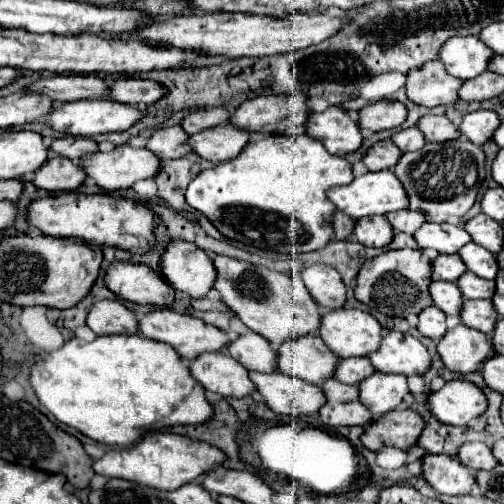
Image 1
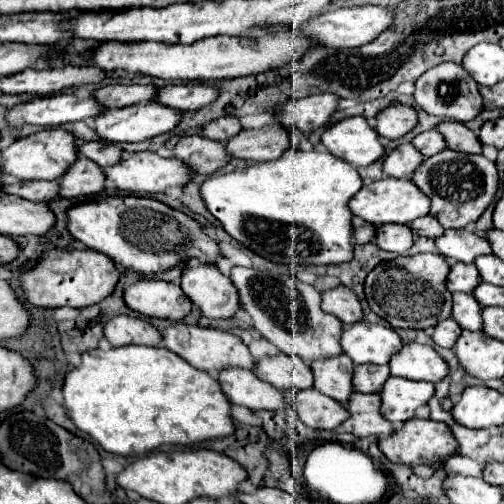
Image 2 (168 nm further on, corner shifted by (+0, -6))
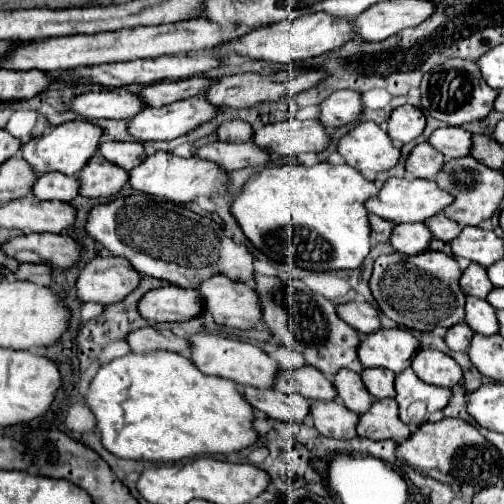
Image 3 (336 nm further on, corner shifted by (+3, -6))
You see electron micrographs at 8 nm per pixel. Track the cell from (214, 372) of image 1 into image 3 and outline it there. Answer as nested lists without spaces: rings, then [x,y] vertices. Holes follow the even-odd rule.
[[[244,386],[242,396],[252,408],[264,412],[268,418],[284,422],[304,422],[308,416],[310,400],[300,394],[284,394],[278,388],[254,388]]]

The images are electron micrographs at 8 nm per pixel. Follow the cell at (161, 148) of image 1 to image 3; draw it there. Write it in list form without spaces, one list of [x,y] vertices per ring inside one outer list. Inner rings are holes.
[[[216,140],[216,142],[196,148],[194,156],[216,162],[224,172],[240,170],[246,166],[264,166],[270,160],[268,152],[264,154],[262,148],[256,148],[256,144],[252,144],[250,140],[242,144],[230,144],[230,142]]]

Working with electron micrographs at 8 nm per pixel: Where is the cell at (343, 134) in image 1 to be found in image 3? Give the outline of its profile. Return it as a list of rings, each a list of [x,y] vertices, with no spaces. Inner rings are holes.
[[[360,122],[338,140],[338,154],[356,170],[382,172],[400,160],[400,148],[374,122]]]

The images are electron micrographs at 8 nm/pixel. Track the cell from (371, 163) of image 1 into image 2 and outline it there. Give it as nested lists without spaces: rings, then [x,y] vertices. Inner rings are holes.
[[[401,144],[385,158],[383,172],[393,178],[411,178],[415,168],[419,168],[423,160],[425,156],[417,148],[413,148],[413,144]]]

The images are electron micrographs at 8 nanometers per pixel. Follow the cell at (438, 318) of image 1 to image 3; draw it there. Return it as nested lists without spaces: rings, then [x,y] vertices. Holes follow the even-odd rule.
[[[460,322],[460,324],[454,324],[454,326],[450,326],[446,330],[444,342],[448,344],[450,350],[462,350],[462,352],[466,352],[472,336],[474,336],[474,332],[468,328],[468,324]]]

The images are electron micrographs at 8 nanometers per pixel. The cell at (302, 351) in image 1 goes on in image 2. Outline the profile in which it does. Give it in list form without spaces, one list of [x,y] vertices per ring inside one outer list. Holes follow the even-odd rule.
[[[335,356],[327,360],[315,360],[311,364],[315,376],[315,390],[335,398],[341,404],[347,404],[353,390],[353,360],[349,356]]]

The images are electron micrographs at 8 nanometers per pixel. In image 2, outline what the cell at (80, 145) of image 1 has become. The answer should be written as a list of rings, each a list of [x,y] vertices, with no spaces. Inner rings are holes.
[[[87,142],[79,146],[79,154],[91,158],[97,162],[101,168],[107,168],[111,164],[117,164],[119,158],[123,158],[123,148],[111,142]]]

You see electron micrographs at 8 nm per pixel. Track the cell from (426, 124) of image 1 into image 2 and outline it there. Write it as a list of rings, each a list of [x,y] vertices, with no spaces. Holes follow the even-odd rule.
[[[443,122],[443,124],[437,126],[437,130],[445,136],[447,148],[467,152],[467,154],[481,154],[483,144],[479,144],[479,136],[473,130],[469,130],[465,124]]]

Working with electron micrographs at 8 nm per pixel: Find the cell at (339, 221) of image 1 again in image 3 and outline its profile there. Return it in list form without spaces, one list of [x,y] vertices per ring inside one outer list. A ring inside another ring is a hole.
[[[368,216],[368,220],[370,220],[370,228],[372,228],[370,236],[376,242],[386,242],[390,238],[390,232],[392,232],[394,224],[390,224],[390,222],[386,222],[386,220],[378,218],[378,216]]]

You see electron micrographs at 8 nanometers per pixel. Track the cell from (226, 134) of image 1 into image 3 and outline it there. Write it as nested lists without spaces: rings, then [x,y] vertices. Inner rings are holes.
[[[290,118],[254,130],[252,142],[270,154],[296,158],[302,152],[322,152],[328,146],[328,136],[316,120]]]

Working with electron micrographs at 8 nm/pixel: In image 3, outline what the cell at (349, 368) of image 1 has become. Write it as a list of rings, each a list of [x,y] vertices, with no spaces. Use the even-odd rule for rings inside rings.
[[[364,368],[360,378],[366,390],[374,398],[392,398],[394,396],[394,374],[384,368]]]

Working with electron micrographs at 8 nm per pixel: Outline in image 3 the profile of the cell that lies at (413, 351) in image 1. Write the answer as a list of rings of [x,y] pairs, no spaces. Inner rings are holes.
[[[422,348],[412,358],[412,370],[416,376],[428,384],[434,386],[446,386],[452,388],[462,380],[460,366],[444,352]]]

